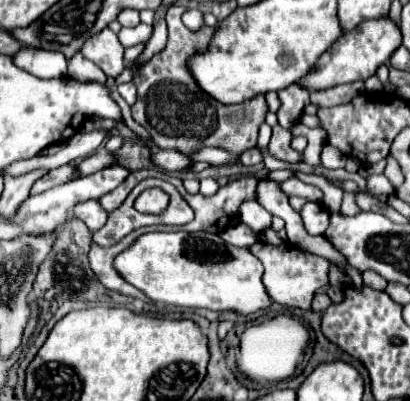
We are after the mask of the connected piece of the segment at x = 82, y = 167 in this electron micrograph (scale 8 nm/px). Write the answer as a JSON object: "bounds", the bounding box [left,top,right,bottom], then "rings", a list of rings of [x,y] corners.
{"bounds":[76,148,114,176],"rings":[[[100,148],[100,150],[96,150],[92,156],[84,158],[80,164],[76,164],[76,170],[78,170],[82,176],[86,176],[86,174],[92,174],[92,172],[104,168],[104,166],[110,166],[110,164],[114,164],[114,156],[112,156],[110,152],[106,152],[104,148]]]}

